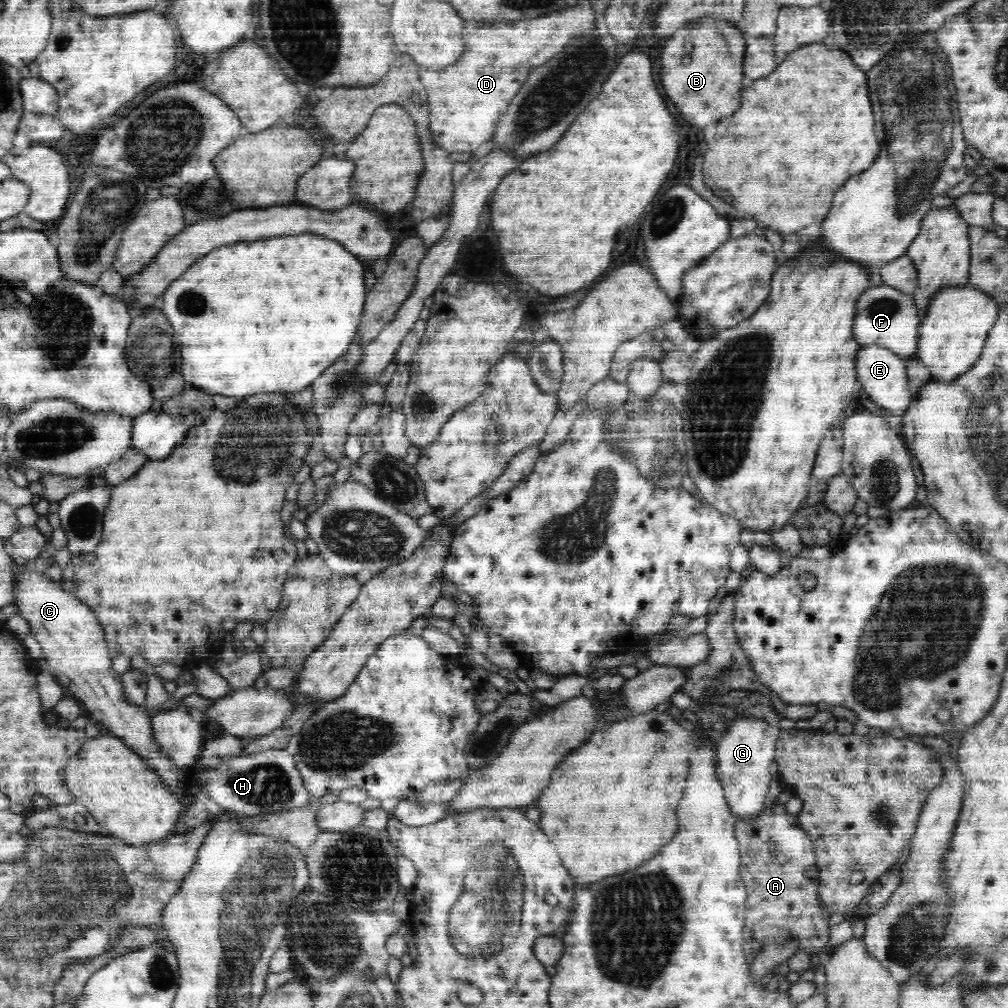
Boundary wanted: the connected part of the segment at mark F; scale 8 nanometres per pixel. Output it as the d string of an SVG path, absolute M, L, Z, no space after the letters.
M888 285L870 286L858 300L858 314L854 320L856 342L864 346L877 344L891 350L900 358L909 360L918 348L920 315L912 295L901 293Z

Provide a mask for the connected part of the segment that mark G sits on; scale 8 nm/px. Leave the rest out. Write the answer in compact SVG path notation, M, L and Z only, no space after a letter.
M742 715L736 718L718 744L717 773L725 793L728 808L737 820L751 821L763 812L765 800L773 779L770 770L775 760L776 746L781 727L774 727L763 720Z

